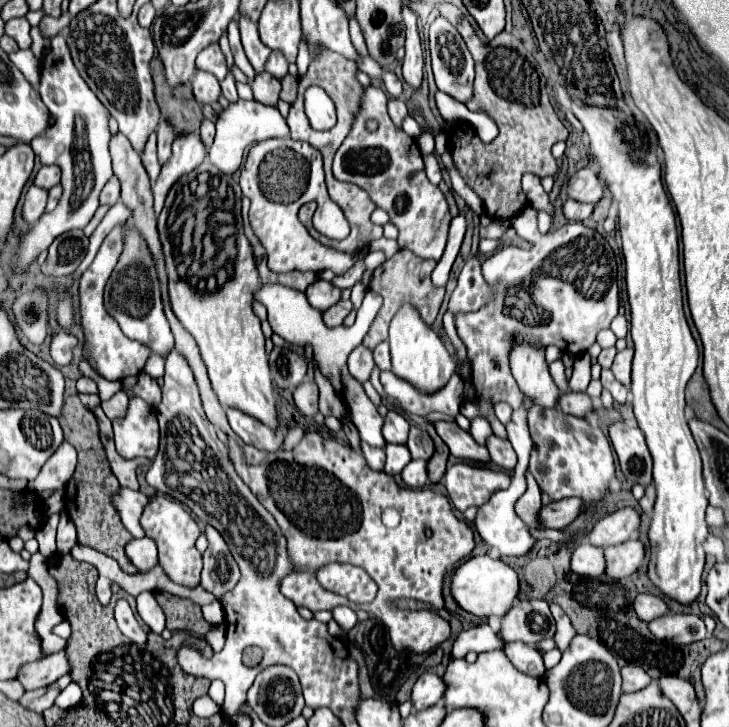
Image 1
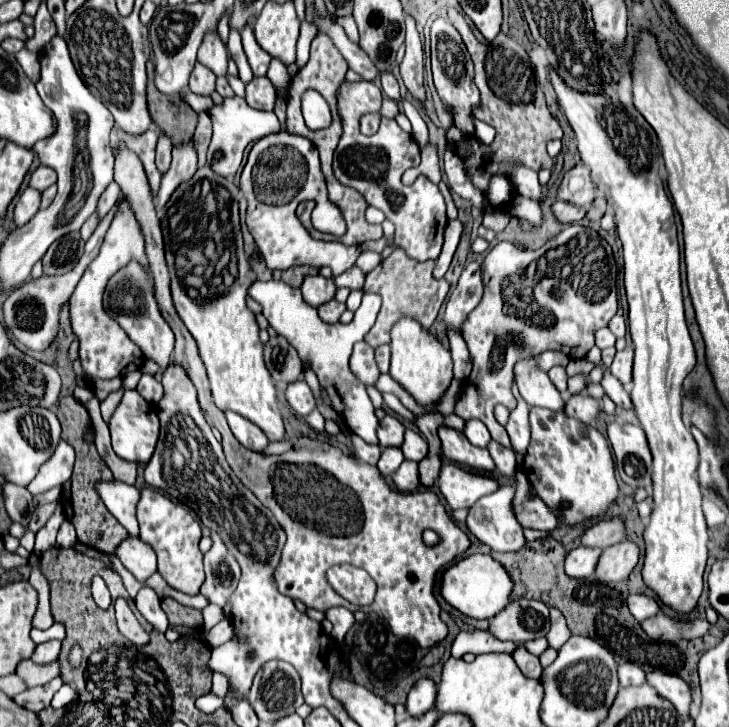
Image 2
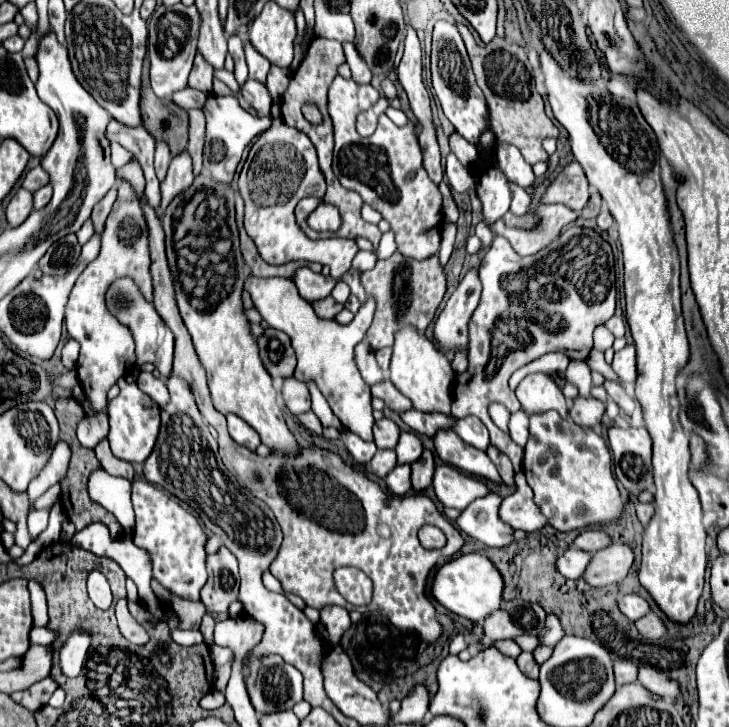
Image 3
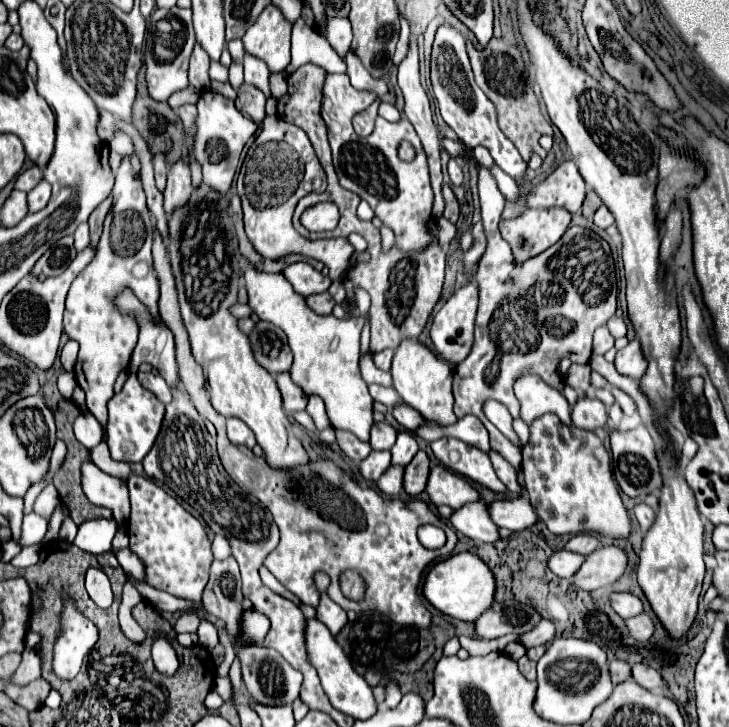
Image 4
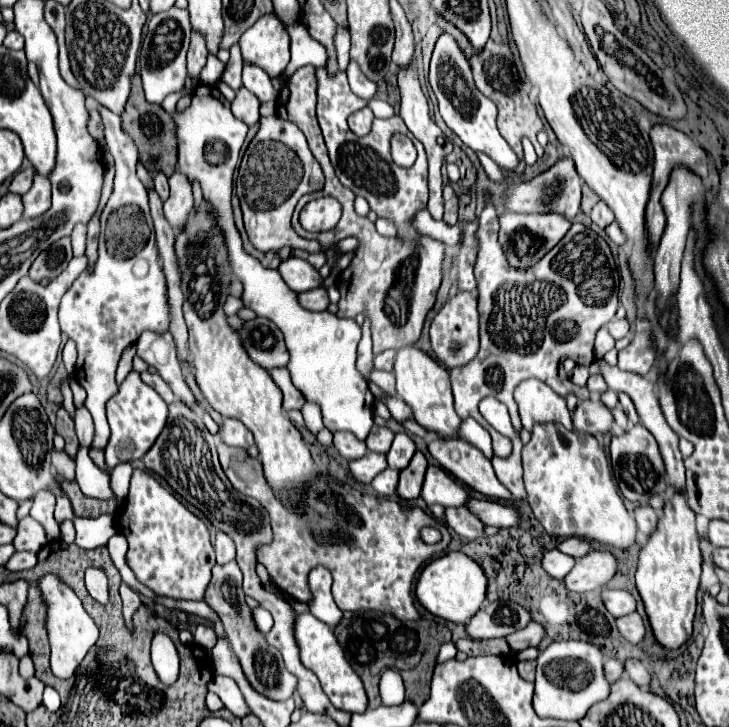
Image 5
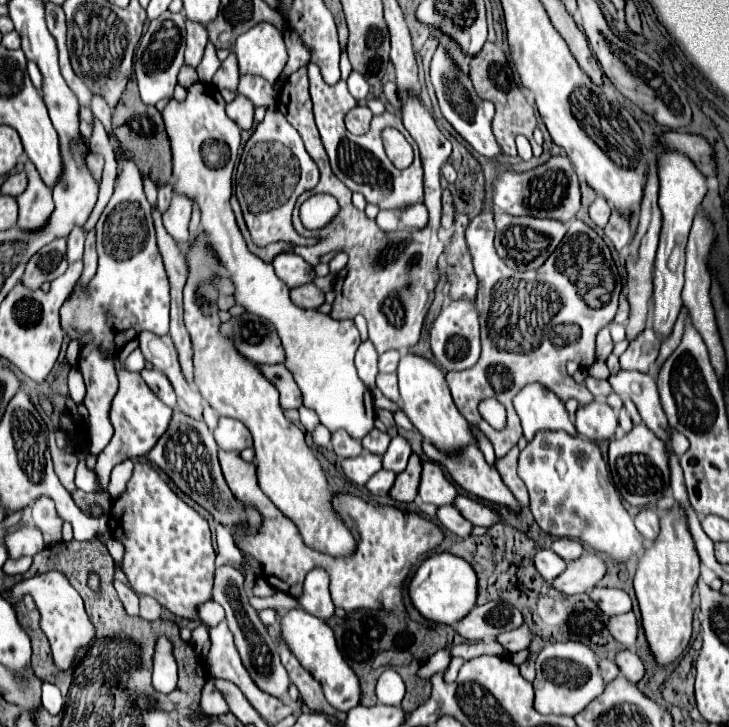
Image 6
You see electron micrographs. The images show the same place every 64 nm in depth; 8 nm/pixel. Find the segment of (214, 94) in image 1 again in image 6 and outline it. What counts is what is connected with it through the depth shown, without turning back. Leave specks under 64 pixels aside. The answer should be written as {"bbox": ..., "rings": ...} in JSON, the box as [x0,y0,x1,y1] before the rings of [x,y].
{"bbox":[184,20,208,68],"rings":[[[186,20],[186,28],[188,28],[188,34],[186,34],[186,56],[184,56],[184,60],[190,68],[198,68],[200,58],[204,56],[204,48],[208,44],[208,32],[202,24],[196,24],[190,20]]]}

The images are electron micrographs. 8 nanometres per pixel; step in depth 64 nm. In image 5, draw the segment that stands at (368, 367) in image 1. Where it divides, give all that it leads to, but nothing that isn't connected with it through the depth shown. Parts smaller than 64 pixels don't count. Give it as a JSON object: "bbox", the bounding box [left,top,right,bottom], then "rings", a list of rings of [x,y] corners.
{"bbox":[368,368,396,396],"rings":[[[372,368],[372,370],[370,370],[370,374],[368,374],[368,380],[370,380],[370,382],[374,382],[376,386],[380,386],[386,394],[390,394],[390,396],[394,396],[394,394],[396,394],[392,372],[382,372],[382,370]]]}

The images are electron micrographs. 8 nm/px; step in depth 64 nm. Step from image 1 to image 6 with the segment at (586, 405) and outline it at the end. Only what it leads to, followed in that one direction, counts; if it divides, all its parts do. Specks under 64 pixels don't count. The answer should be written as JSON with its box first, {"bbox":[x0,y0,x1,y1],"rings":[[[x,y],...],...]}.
{"bbox":[574,402,618,440],"rings":[[[590,402],[584,406],[578,406],[574,416],[574,426],[580,436],[586,436],[590,440],[602,440],[602,438],[614,438],[618,418],[614,410],[606,402]]]}

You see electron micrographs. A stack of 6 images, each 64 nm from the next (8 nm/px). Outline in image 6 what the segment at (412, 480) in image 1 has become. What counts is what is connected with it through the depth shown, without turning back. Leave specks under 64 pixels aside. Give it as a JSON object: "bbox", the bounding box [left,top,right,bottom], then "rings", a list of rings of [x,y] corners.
{"bbox":[366,470,396,496],"rings":[[[380,470],[380,472],[376,472],[376,474],[368,480],[366,488],[368,488],[374,496],[388,496],[394,480],[396,480],[396,474],[394,474],[394,472]]]}

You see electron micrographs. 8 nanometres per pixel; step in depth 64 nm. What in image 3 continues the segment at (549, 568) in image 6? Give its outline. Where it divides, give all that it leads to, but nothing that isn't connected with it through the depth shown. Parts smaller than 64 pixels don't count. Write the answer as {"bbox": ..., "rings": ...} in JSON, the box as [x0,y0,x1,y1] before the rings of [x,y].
{"bbox":[558,548,592,578],"rings":[[[568,548],[558,558],[558,570],[564,578],[582,578],[590,560],[592,560],[592,552],[584,552],[580,548]]]}

